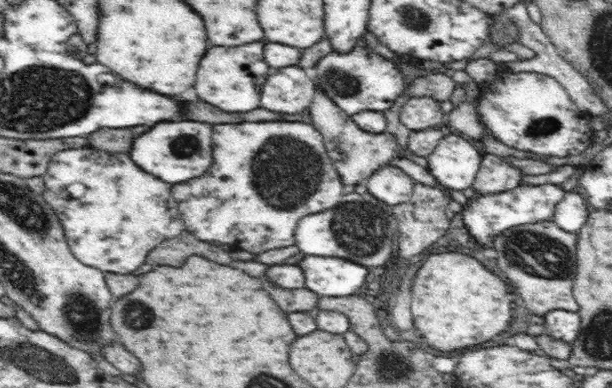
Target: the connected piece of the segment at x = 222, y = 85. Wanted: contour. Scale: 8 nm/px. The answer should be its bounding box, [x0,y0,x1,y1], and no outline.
[195,40,269,112]

